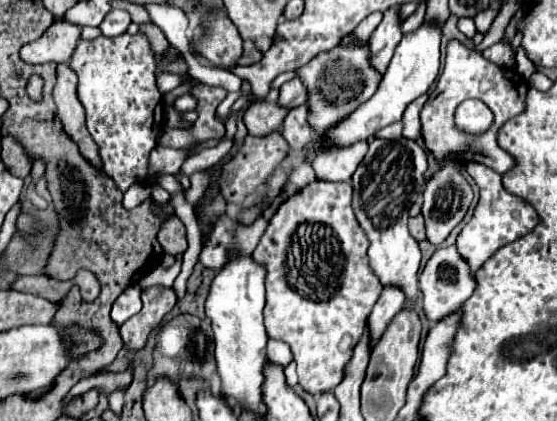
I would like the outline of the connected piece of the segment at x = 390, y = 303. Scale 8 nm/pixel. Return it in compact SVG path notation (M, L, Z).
M384 288L380 300L376 302L372 314L370 314L370 348L374 344L378 344L378 338L382 338L386 326L392 322L394 314L398 314L402 310L402 302L404 302L404 294L400 288Z

